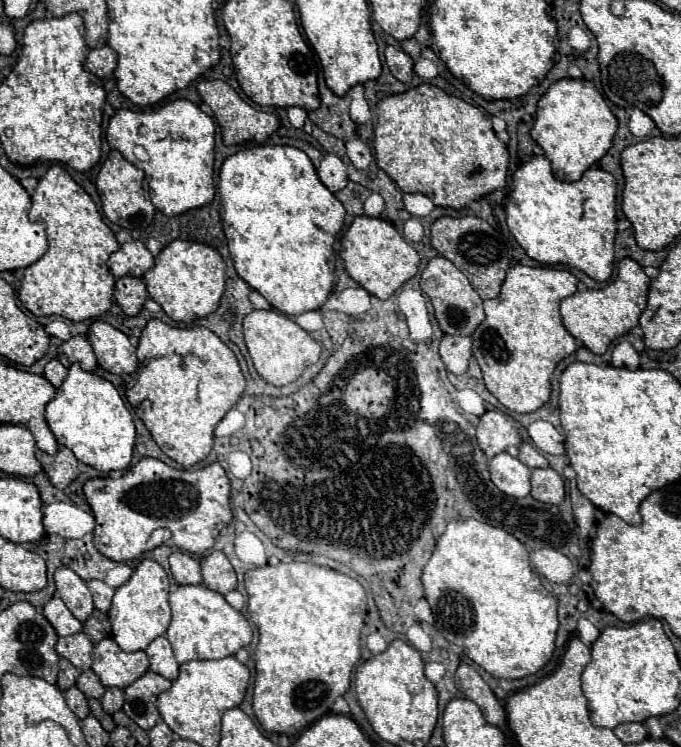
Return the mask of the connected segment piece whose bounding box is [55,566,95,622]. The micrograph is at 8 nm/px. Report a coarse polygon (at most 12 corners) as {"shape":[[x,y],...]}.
{"shape":[[71,568],[55,586],[71,614],[85,622],[95,608],[87,584]]}

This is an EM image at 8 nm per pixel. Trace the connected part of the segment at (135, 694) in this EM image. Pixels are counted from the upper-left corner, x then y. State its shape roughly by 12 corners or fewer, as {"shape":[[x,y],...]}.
{"shape":[[145,672],[125,688],[123,712],[143,730],[159,716],[157,696],[171,682]]}

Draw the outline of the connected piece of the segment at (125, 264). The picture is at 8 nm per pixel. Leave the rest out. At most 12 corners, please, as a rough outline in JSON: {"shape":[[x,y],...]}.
{"shape":[[139,240],[107,260],[115,278],[141,278],[155,260]]}

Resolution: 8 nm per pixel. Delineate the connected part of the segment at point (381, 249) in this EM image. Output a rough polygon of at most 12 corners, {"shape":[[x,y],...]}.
{"shape":[[357,216],[341,238],[347,274],[387,300],[419,254],[383,218]]}

